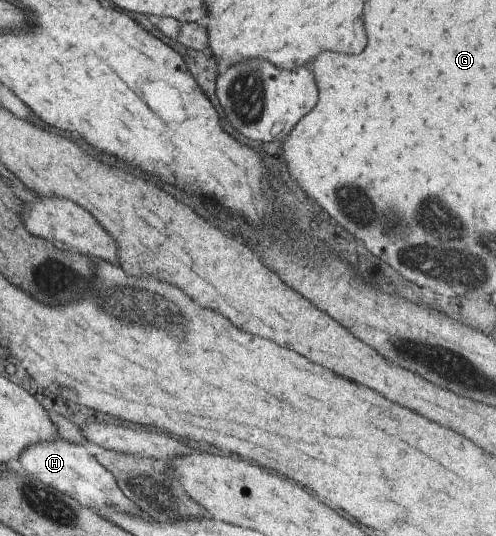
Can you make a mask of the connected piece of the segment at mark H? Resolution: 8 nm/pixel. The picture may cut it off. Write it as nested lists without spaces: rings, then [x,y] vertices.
[[[60,438],[54,442],[38,442],[27,447],[17,460],[26,474],[33,475],[44,485],[56,489],[80,505],[94,509],[98,515],[100,515],[100,511],[111,506],[119,512],[127,513],[141,520],[149,519],[149,516],[120,491],[112,473],[104,469],[94,456],[88,454],[82,444],[69,444]]]

